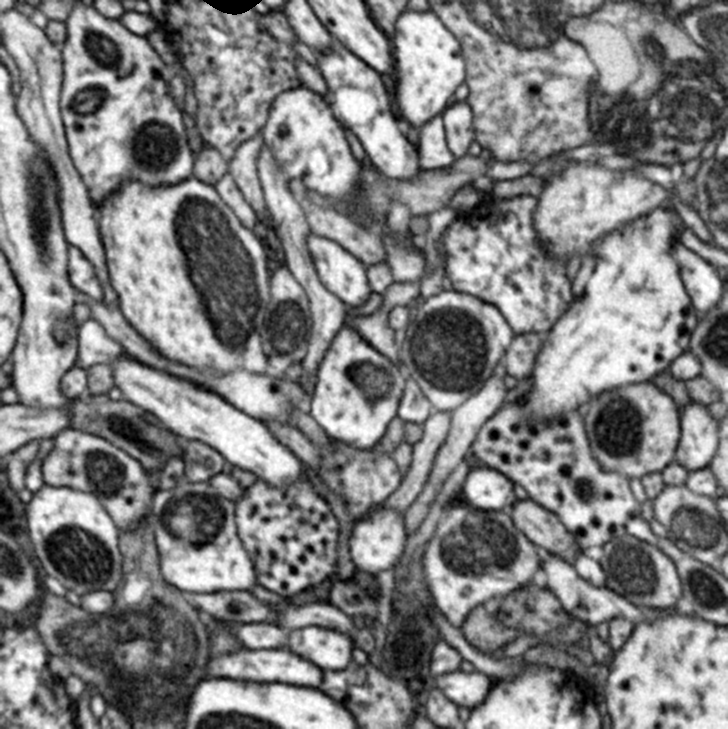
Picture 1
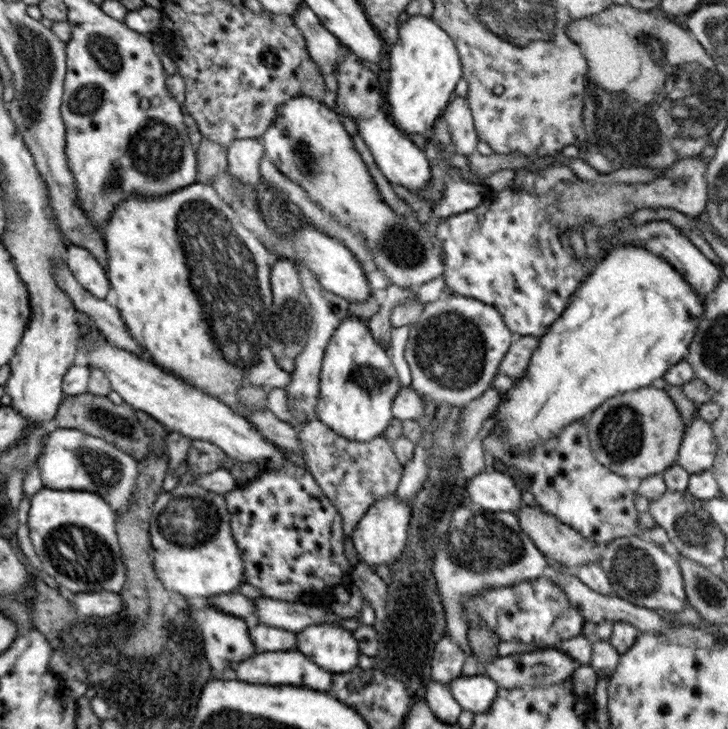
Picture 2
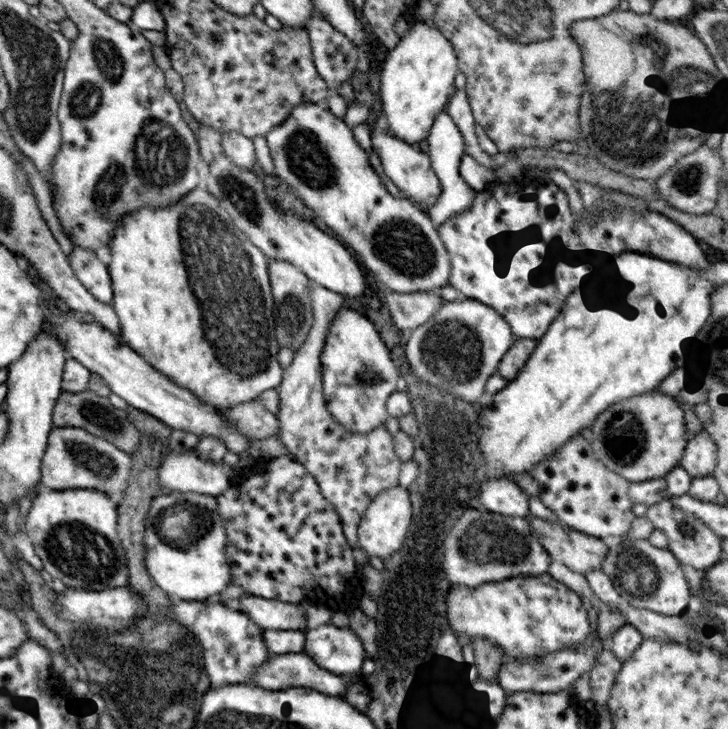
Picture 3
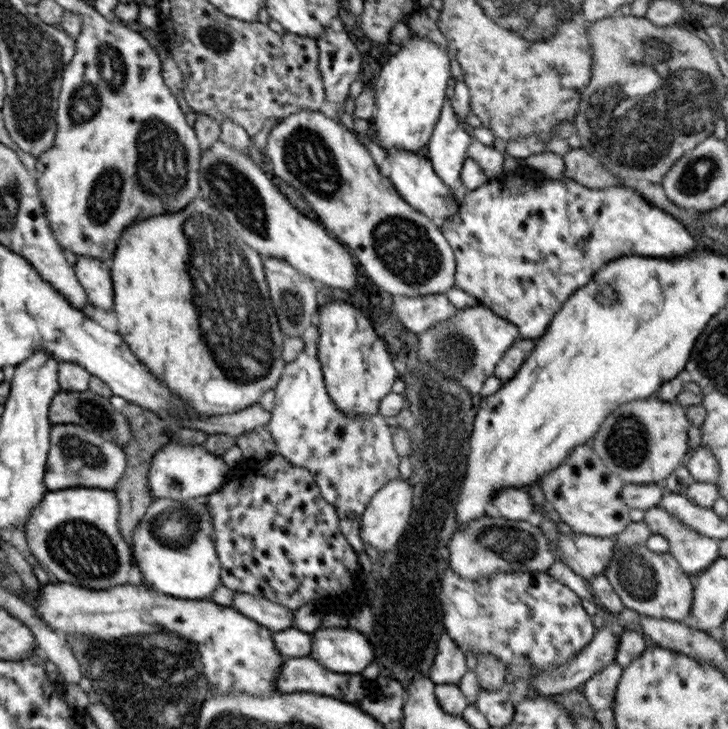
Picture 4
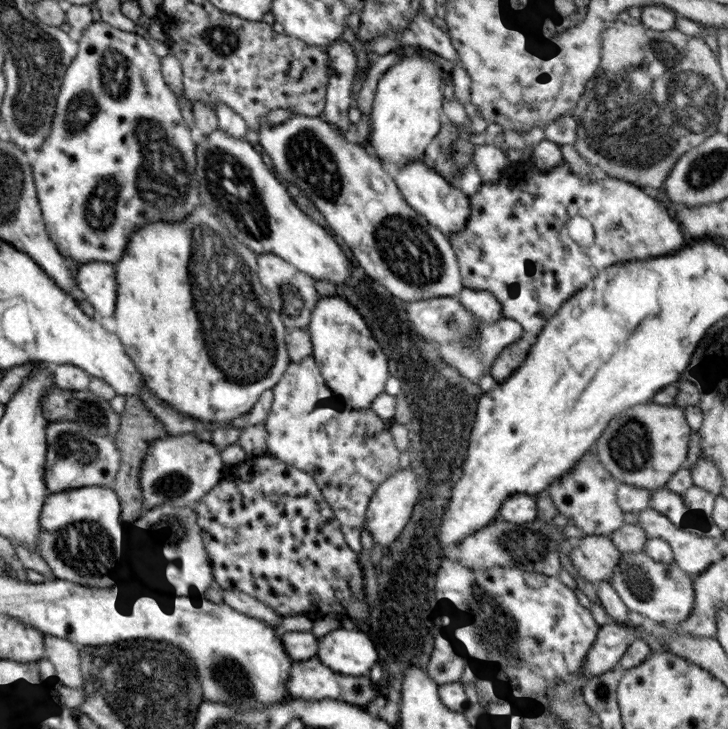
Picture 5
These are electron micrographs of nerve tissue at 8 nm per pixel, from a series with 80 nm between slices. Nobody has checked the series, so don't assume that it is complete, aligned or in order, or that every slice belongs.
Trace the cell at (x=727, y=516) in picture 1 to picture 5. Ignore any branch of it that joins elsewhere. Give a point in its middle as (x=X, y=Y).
(x=671, y=504)

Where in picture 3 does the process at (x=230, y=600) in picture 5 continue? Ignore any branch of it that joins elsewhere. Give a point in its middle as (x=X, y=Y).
(x=273, y=614)

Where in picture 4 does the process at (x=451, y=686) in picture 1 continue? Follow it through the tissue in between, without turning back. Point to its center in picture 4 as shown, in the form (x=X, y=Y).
(x=497, y=707)

